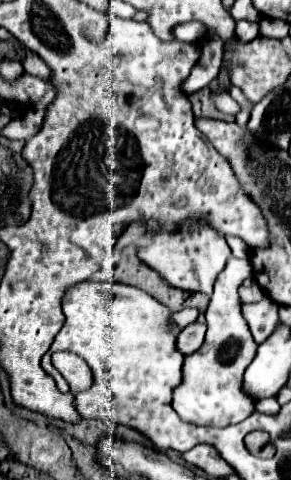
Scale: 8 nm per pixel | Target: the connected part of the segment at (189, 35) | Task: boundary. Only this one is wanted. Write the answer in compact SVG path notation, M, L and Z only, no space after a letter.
M199 21L179 24L172 30L172 34L177 40L186 42L196 41L206 33L206 27Z

